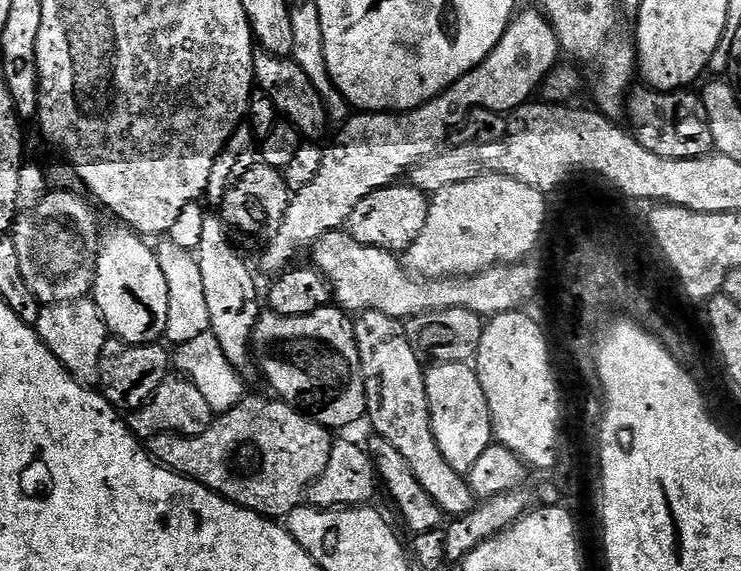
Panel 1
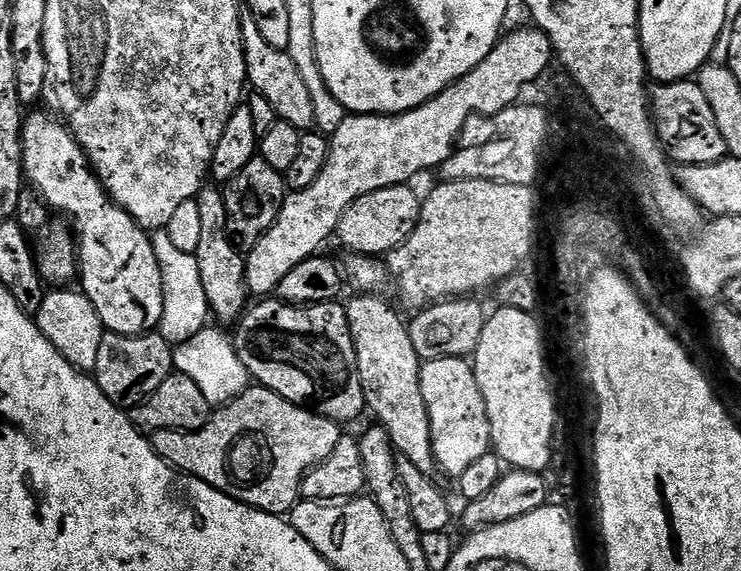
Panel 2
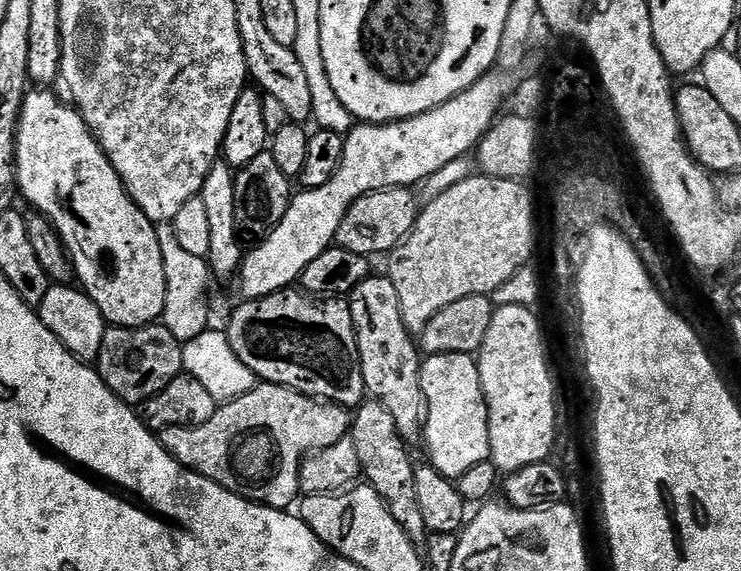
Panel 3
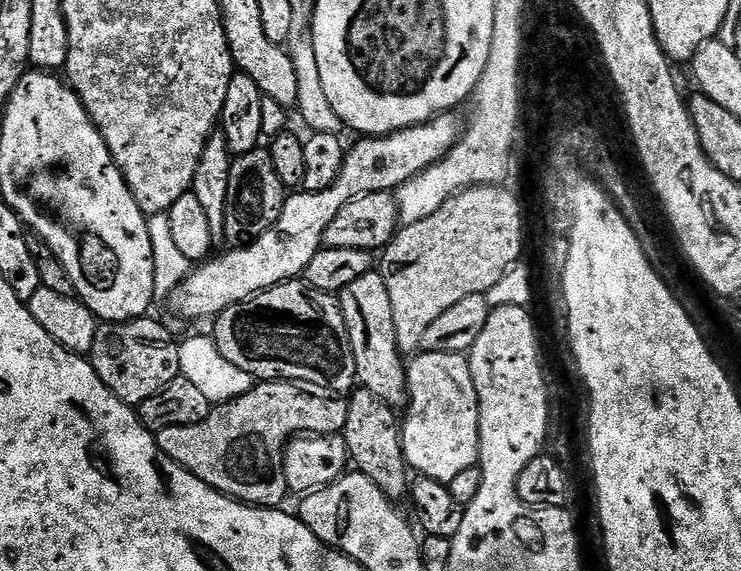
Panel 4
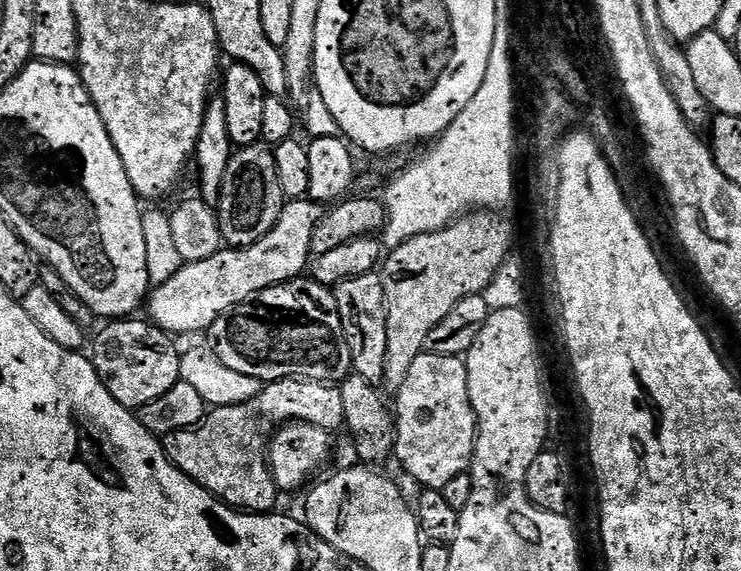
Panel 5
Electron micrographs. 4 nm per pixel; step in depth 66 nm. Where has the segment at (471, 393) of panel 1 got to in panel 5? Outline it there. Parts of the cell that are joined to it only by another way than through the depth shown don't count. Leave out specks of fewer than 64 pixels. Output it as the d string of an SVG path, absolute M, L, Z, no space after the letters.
M423 352L418 358L414 358L414 363L410 366L410 371L406 373L406 382L402 382L402 386L395 393L396 404L394 400L394 419L396 421L396 446L394 449L395 459L400 459L400 464L420 483L421 489L435 488L442 490L446 486L446 482L450 482L454 478L458 478L458 474L468 472L472 466L472 455L476 449L476 430L478 421L472 403L470 402L470 390L468 389L468 365L459 356L443 356L442 354L430 354Z

